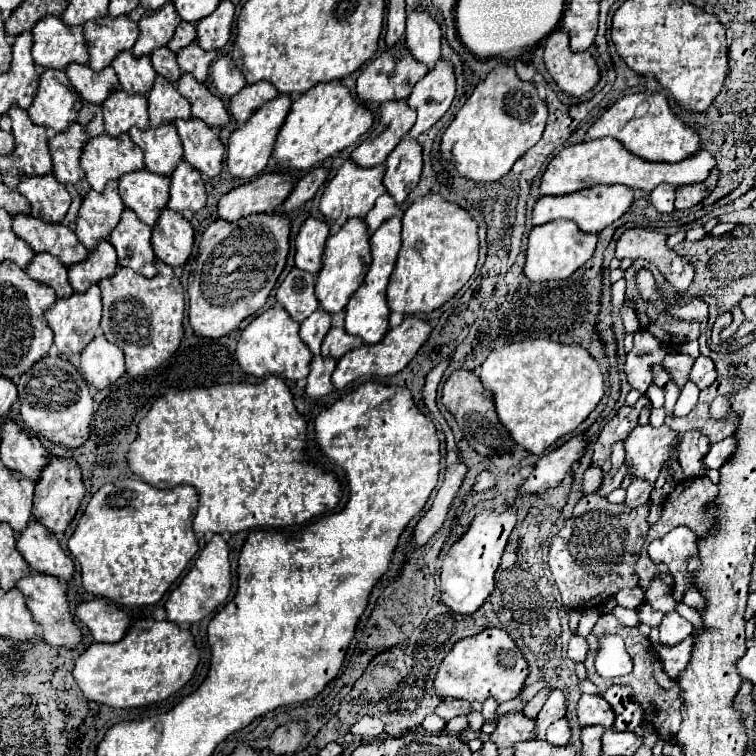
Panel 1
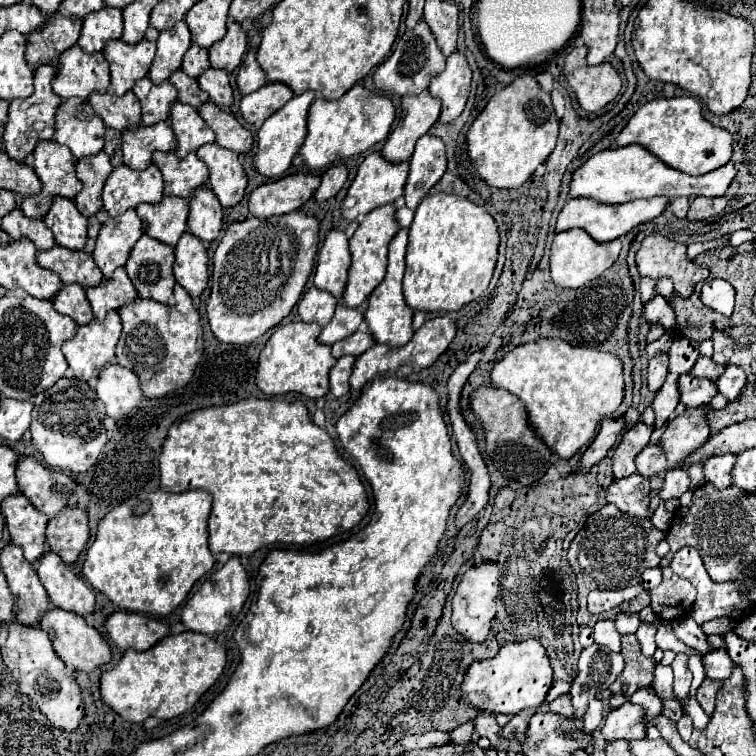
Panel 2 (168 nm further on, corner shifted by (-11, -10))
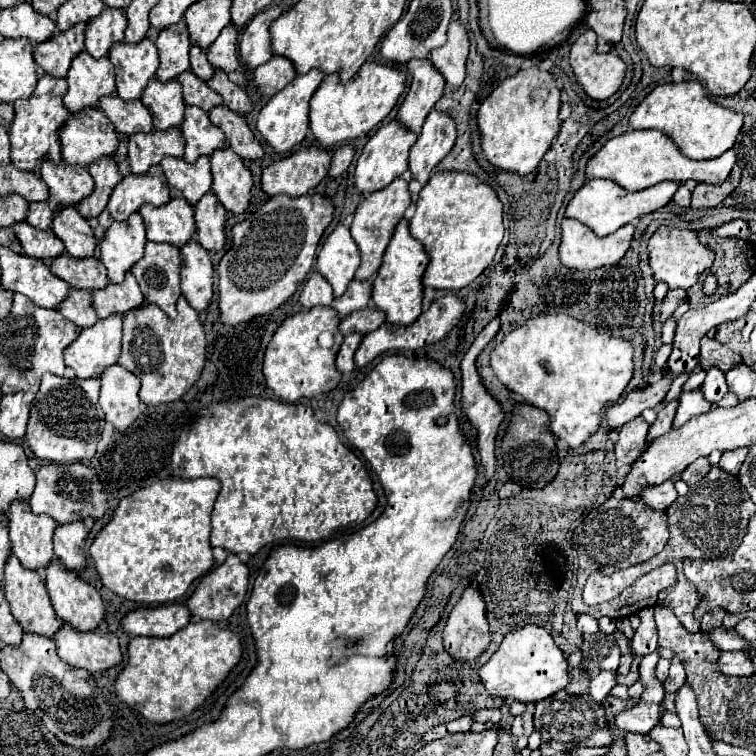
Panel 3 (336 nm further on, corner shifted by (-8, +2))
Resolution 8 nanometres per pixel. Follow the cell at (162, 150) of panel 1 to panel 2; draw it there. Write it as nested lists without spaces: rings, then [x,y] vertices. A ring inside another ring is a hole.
[[[155,152],[153,162],[165,178],[167,196],[191,198],[195,188],[209,182],[207,164],[203,164],[193,152],[187,158],[177,158],[173,152]]]

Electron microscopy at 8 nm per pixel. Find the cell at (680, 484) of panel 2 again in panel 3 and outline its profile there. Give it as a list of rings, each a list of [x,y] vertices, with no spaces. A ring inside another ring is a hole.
[[[700,458],[700,460],[692,462],[692,464],[682,472],[682,480],[684,480],[688,486],[694,486],[694,484],[698,484],[698,482],[702,480],[704,474],[708,474],[708,470],[710,470],[708,458]]]

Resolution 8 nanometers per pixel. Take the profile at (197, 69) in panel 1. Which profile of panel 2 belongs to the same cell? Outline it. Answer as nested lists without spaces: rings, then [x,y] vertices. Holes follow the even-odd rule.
[[[209,68],[207,72],[203,72],[197,78],[199,86],[209,94],[211,102],[215,102],[217,106],[225,106],[229,108],[233,104],[233,90],[231,90],[231,82],[229,82],[229,74],[225,70],[215,70]]]

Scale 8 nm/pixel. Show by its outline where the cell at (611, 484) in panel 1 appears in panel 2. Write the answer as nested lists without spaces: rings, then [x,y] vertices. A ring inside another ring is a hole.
[[[659,442],[645,446],[641,454],[635,460],[637,472],[645,478],[651,478],[655,474],[663,474],[667,470],[667,462],[663,460],[663,452],[659,452]]]

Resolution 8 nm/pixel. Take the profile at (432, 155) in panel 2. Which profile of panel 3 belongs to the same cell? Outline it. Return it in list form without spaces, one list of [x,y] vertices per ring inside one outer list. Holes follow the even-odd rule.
[[[432,110],[422,126],[416,144],[410,150],[408,168],[412,172],[412,178],[418,180],[420,184],[426,184],[436,164],[452,150],[454,142],[456,142],[454,120],[444,112]]]

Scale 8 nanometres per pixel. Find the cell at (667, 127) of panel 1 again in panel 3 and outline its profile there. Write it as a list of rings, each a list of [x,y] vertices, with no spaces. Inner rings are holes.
[[[686,80],[680,84],[660,84],[656,86],[632,112],[630,128],[638,130],[660,130],[664,132],[678,150],[690,160],[710,160],[722,156],[734,146],[734,140],[742,128],[742,116],[730,112],[716,102],[712,102],[700,82]]]

